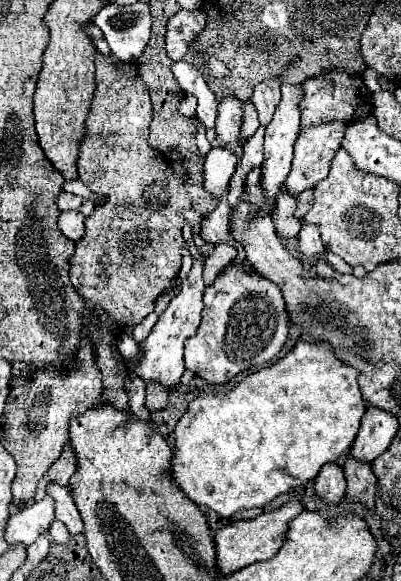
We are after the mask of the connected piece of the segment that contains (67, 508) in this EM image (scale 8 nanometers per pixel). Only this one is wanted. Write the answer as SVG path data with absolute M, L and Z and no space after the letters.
M48 484L48 494L52 494L56 500L56 520L64 522L70 534L80 534L84 524L82 524L80 512L78 512L72 496L68 494L68 488L58 486L58 484Z

